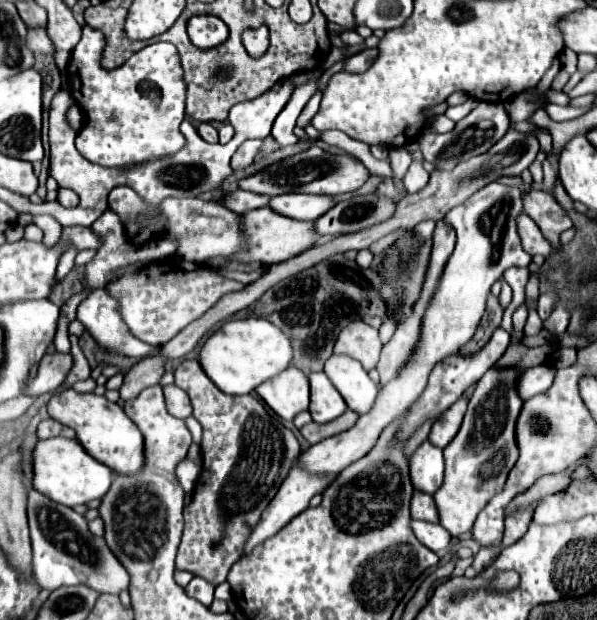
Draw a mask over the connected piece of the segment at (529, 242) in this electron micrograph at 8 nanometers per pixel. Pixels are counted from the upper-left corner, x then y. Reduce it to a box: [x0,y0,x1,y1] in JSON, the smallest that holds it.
[517,213,551,257]

